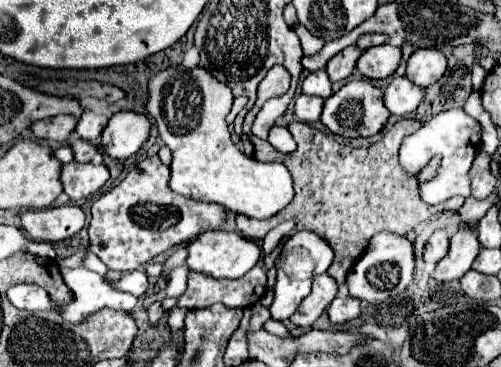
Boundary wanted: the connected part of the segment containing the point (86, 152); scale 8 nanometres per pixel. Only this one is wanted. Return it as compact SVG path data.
M73 137L69 141L71 149L73 149L73 157L75 161L91 161L91 157L97 153L97 145L89 143L89 141L83 141L79 137Z

